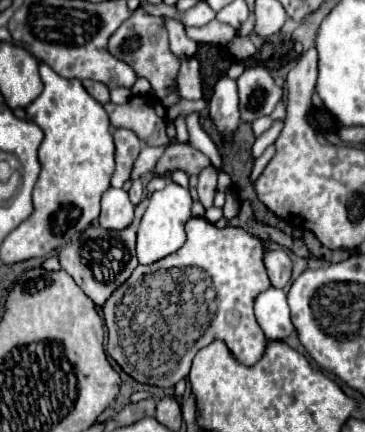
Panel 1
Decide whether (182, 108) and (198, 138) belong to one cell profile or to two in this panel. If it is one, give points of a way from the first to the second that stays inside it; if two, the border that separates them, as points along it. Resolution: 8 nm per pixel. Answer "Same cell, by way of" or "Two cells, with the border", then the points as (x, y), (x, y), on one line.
Two cells, with the border (185, 120), (188, 118), (188, 115), (191, 115), (193, 112), (198, 112), (200, 115)

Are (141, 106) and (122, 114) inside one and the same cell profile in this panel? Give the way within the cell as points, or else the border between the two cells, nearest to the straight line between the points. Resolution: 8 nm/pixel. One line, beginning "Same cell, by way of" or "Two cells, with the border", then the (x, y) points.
Same cell, by way of (131, 111)

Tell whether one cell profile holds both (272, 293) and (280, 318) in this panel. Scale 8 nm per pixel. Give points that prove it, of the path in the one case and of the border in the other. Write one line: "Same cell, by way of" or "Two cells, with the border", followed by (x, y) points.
Same cell, by way of (280, 306)

